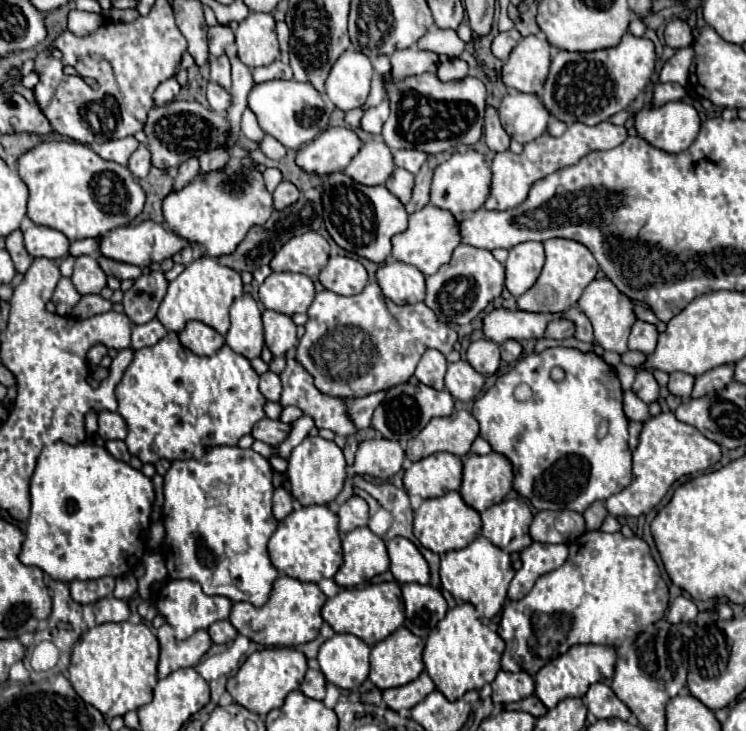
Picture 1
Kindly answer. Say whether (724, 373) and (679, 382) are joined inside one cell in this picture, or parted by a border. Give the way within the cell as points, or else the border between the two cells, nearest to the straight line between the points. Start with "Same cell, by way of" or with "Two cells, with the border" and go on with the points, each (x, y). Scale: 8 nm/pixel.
Two cells, with the border (691, 399), (691, 393), (692, 388), (694, 387), (695, 377)

